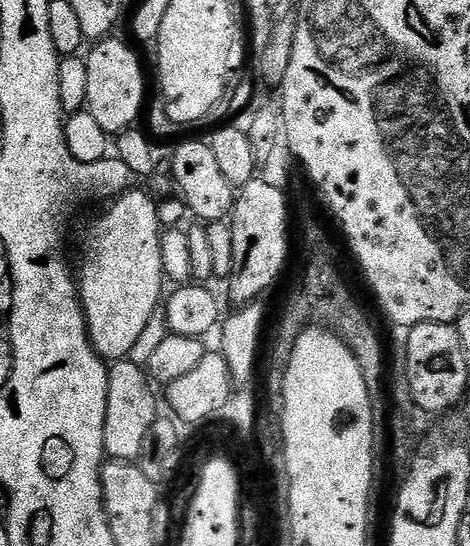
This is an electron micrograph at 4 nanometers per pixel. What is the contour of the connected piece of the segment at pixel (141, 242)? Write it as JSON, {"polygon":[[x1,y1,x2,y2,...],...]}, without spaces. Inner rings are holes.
{"polygon":[[139,191,124,192,106,205,107,213,87,232,87,241,83,244,83,261,79,268,77,264,77,287,79,300,83,303,83,316,87,319,87,337,90,338,95,352,107,362,129,356,134,342,149,320,157,314,158,308,155,307,158,304,160,307,161,297,164,295,159,208,145,193]]}

